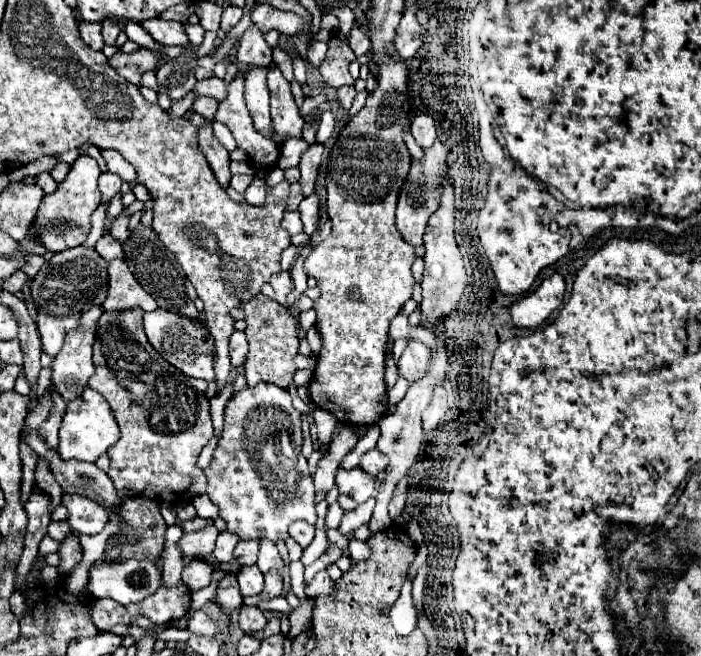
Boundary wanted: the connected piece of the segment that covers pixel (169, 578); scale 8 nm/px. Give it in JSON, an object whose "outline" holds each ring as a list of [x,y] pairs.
{"outline":[[[179,524],[169,526],[165,532],[165,548],[161,552],[163,558],[163,584],[173,588],[173,584],[181,584],[181,570],[183,570],[183,556],[177,548],[177,540],[183,536]]]}

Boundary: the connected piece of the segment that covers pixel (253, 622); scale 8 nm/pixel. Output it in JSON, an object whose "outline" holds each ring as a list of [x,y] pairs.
{"outline":[[[243,606],[239,610],[239,626],[245,634],[253,634],[253,632],[261,632],[267,624],[267,618],[263,616],[263,612],[257,606]]]}

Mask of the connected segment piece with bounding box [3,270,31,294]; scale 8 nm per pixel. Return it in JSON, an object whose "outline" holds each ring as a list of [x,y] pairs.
{"outline":[[[17,270],[3,286],[5,286],[5,290],[7,292],[11,292],[11,294],[17,294],[17,292],[21,292],[23,290],[23,286],[27,284],[27,282],[31,282],[31,278],[29,276],[25,276],[25,272],[21,272],[21,270]]]}

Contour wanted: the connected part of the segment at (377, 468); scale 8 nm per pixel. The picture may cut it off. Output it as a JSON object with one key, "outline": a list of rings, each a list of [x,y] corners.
{"outline":[[[373,448],[371,452],[367,452],[363,458],[361,458],[361,464],[359,464],[367,474],[371,476],[377,476],[379,472],[385,472],[387,464],[385,464],[385,454],[381,454],[377,448]]]}

